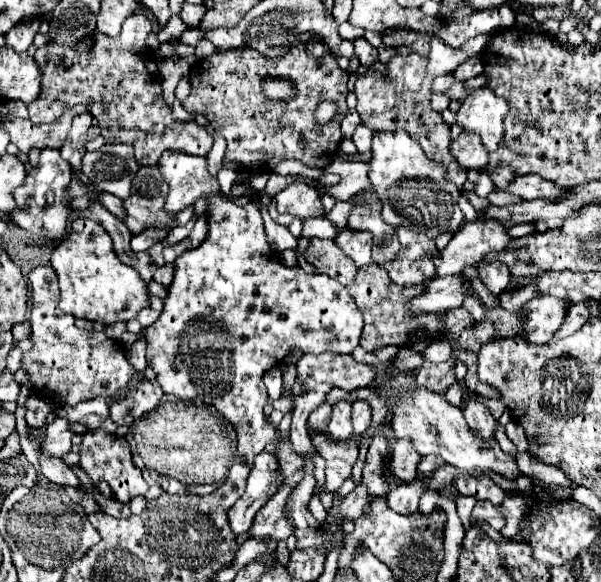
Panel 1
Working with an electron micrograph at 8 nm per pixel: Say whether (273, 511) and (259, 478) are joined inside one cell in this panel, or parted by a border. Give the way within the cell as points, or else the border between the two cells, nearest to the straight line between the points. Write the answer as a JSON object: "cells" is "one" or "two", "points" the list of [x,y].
{"cells":"two","points":[[250,531],[258,510],[261,510],[266,505],[266,502],[274,496],[277,489]]}

